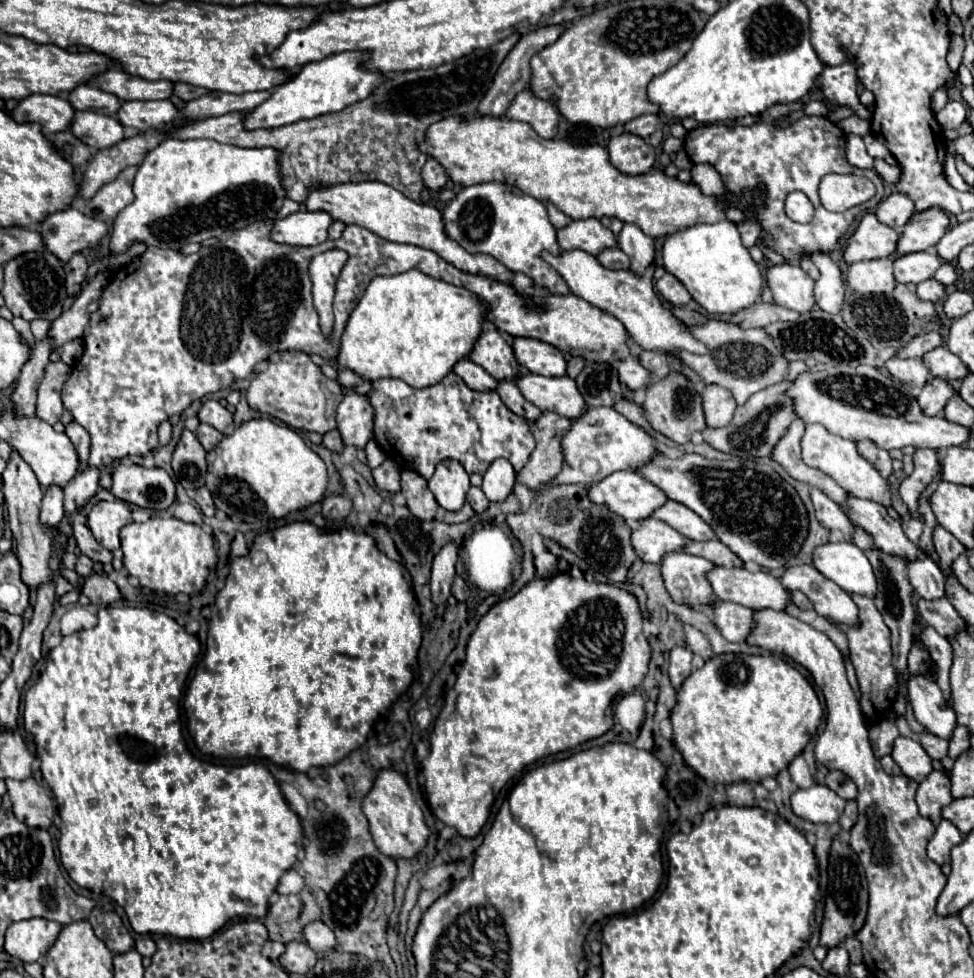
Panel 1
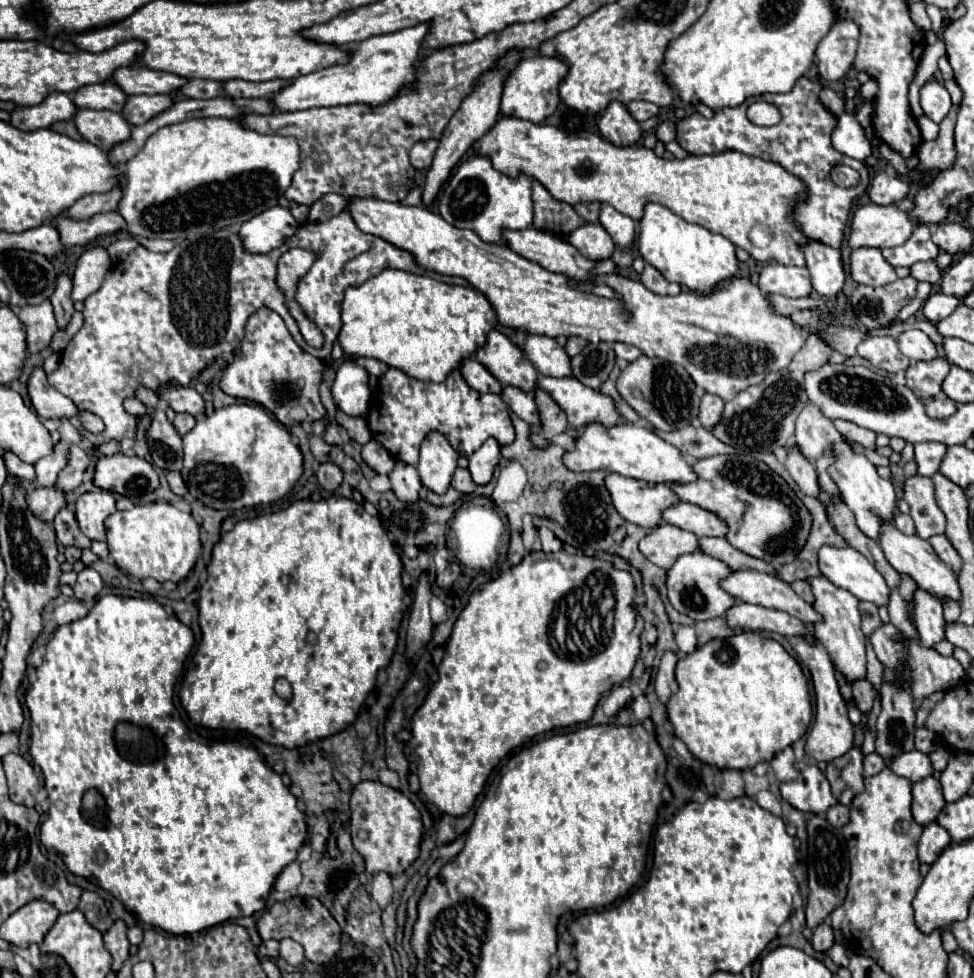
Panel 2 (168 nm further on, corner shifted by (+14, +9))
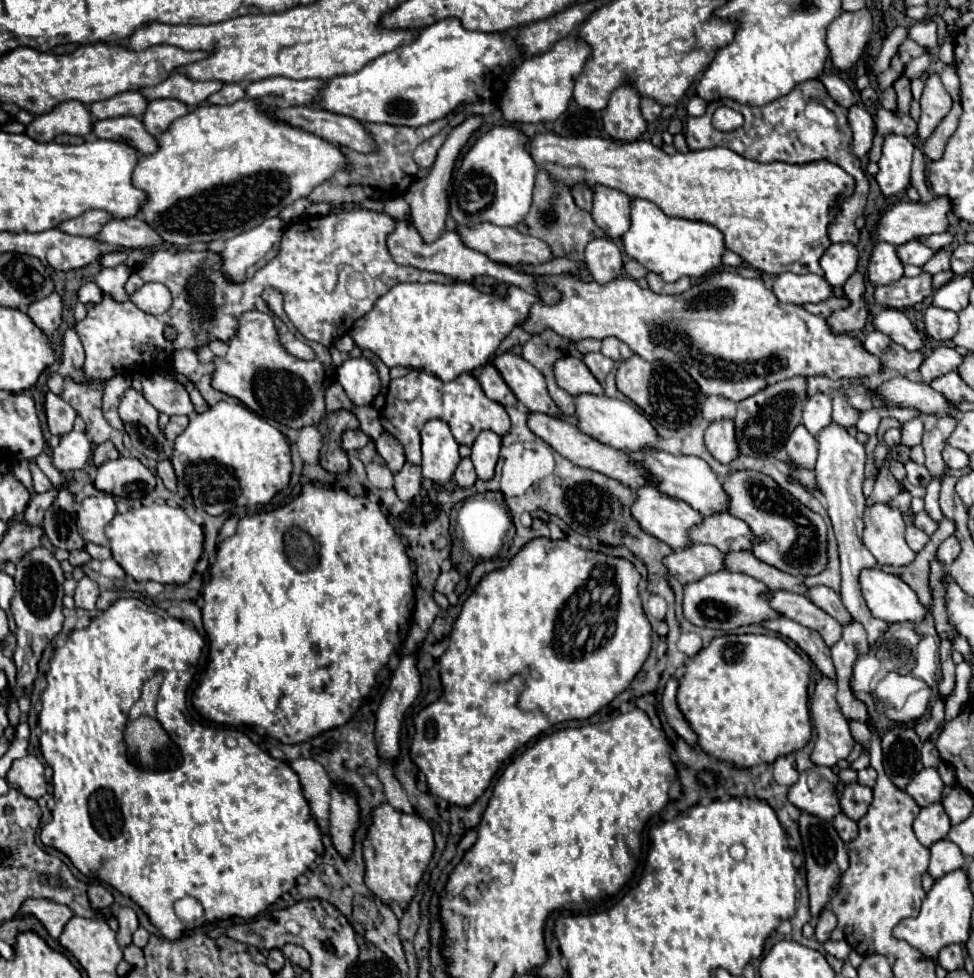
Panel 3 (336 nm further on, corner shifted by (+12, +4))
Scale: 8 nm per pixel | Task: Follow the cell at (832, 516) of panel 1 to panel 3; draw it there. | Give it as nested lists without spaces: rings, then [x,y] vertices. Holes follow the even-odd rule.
[[[799,424],[791,436],[787,438],[785,450],[791,458],[791,462],[795,466],[803,466],[803,468],[815,468],[815,460],[817,460],[817,438],[811,436],[811,432],[807,432],[807,428],[803,424]]]

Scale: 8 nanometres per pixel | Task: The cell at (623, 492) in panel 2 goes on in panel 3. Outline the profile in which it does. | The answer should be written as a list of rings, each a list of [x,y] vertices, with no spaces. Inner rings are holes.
[[[649,486],[647,488],[639,488],[637,500],[631,506],[631,514],[647,534],[663,540],[673,550],[687,548],[691,544],[689,530],[703,522],[703,516],[699,512],[695,512],[689,504],[683,504],[683,500],[675,500],[671,496],[663,496],[663,492],[659,492],[657,488],[649,488]]]

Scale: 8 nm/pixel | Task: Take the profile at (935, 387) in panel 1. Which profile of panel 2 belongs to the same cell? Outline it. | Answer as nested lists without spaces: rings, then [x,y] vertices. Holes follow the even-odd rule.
[[[933,359],[933,361],[919,361],[911,363],[905,371],[907,387],[919,397],[937,397],[941,393],[941,383],[945,381],[945,375],[949,373],[947,359]]]

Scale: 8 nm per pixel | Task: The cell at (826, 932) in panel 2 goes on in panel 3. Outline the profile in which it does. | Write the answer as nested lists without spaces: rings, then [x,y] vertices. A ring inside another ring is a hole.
[[[825,908],[825,910],[819,914],[819,922],[817,922],[817,926],[815,926],[815,938],[817,938],[819,942],[829,940],[831,932],[835,930],[835,926],[837,926],[835,914],[833,914],[829,908]]]

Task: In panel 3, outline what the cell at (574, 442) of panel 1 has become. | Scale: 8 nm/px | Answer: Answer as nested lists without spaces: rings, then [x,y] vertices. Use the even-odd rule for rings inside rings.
[[[645,450],[643,464],[645,464],[645,470],[653,478],[659,480],[657,488],[661,492],[665,492],[671,498],[685,500],[691,508],[695,508],[703,516],[711,516],[711,514],[729,510],[729,496],[723,490],[721,480],[717,478],[717,474],[711,470],[711,466],[705,460],[701,460],[697,456],[673,456],[663,450]]]

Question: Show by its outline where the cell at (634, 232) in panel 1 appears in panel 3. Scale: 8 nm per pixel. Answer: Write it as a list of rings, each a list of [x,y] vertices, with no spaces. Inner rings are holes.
[[[593,186],[593,208],[591,216],[595,224],[605,230],[605,234],[613,240],[621,238],[629,228],[629,202],[631,198],[615,188]]]

